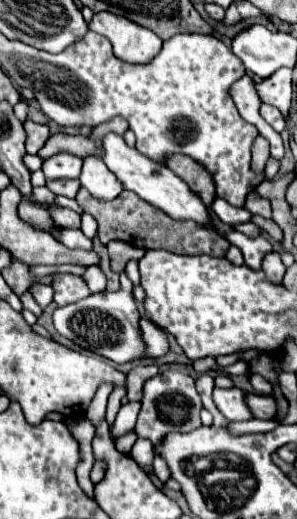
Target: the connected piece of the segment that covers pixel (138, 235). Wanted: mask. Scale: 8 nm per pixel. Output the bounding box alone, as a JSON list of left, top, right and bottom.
[75,189,231,257]

